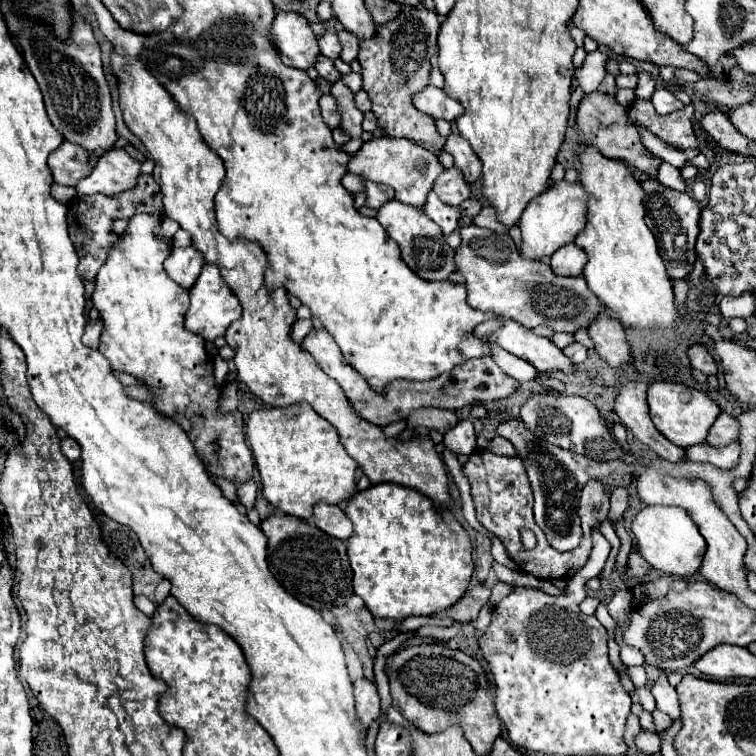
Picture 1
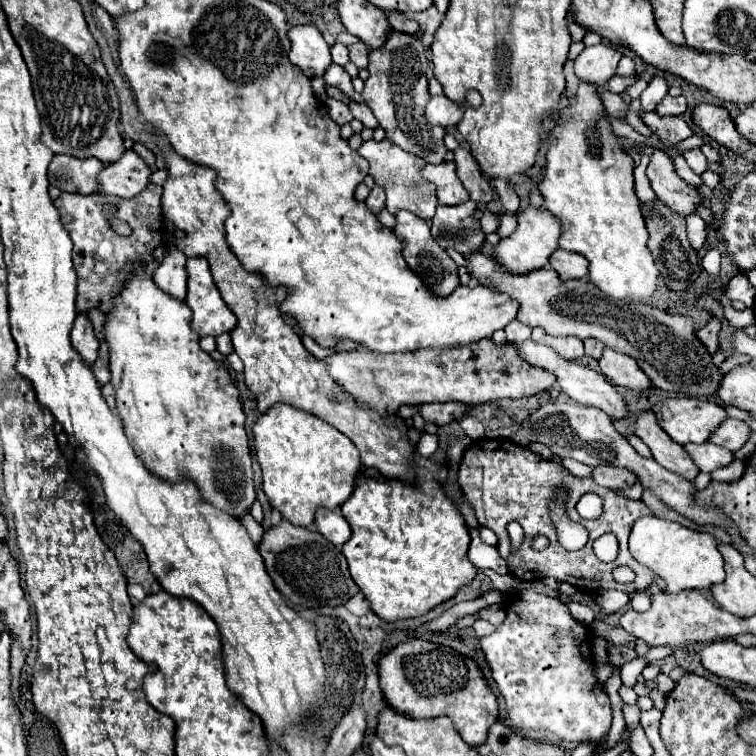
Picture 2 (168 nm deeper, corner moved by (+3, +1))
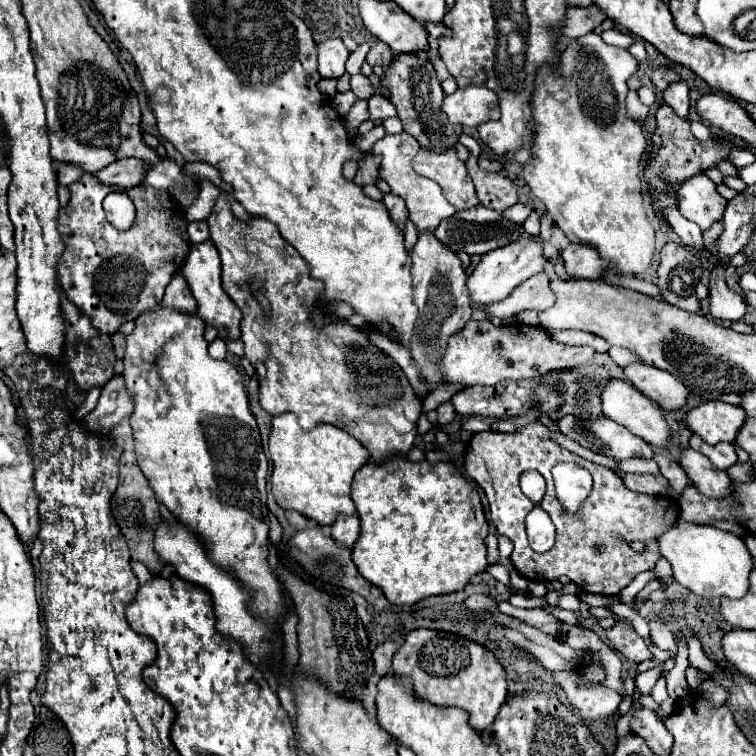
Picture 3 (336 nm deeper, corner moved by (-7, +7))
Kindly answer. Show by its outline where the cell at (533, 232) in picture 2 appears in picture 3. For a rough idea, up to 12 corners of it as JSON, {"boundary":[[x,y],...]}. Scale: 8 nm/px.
{"boundary":[[529,235],[481,257],[467,279],[473,305],[501,301],[545,271]]}

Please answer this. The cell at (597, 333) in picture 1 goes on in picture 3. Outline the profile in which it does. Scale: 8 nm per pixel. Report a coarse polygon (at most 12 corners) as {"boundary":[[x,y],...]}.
{"boundary":[[631,363],[623,373],[663,409],[685,407],[689,391],[669,371]]}

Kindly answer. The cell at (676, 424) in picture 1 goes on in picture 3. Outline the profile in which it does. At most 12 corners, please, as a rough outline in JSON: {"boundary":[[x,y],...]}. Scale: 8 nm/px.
{"boundary":[[723,401],[685,411],[691,433],[733,443],[747,415]]}

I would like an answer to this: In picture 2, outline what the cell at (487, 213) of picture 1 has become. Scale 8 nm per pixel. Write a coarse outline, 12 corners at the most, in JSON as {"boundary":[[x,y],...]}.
{"boundary":[[511,213],[499,215],[501,225],[497,233],[501,237],[517,229],[517,219]]}

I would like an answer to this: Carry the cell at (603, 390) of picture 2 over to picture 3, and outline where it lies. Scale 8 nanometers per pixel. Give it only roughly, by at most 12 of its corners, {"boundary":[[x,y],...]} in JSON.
{"boundary":[[607,379],[603,413],[655,447],[669,427],[659,407],[621,379]]}

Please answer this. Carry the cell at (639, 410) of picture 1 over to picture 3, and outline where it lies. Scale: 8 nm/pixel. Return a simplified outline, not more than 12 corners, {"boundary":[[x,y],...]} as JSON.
{"boundary":[[679,451],[677,463],[707,497],[729,493],[729,475],[693,451]]}

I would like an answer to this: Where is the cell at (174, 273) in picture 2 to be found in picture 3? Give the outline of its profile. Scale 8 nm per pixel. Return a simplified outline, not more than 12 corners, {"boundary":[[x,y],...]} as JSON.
{"boundary":[[175,275],[161,301],[165,307],[195,311],[185,277]]}

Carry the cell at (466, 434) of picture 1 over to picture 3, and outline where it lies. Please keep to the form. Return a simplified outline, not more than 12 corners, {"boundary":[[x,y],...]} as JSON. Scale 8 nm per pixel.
{"boundary":[[499,559],[487,571],[516,594],[509,579],[513,569],[509,559]]}

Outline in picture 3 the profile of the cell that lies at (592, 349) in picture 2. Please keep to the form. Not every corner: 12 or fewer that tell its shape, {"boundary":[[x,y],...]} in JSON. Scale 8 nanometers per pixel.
{"boundary":[[611,347],[607,353],[619,367],[639,361],[623,347]]}

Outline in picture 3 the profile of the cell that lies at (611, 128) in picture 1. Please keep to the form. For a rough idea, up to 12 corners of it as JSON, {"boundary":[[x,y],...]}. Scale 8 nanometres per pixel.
{"boundary":[[703,173],[673,193],[677,209],[703,231],[723,217],[727,199]]}

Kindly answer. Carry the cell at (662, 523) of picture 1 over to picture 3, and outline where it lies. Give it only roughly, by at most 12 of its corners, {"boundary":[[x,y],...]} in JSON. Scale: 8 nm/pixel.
{"boundary":[[679,519],[657,537],[691,593],[737,599],[753,559],[741,537]]}

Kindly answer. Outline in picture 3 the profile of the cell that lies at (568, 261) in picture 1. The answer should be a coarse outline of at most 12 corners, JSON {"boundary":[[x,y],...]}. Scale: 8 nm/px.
{"boundary":[[569,243],[561,257],[573,279],[599,279],[607,263],[587,245]]}

